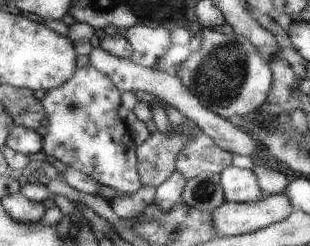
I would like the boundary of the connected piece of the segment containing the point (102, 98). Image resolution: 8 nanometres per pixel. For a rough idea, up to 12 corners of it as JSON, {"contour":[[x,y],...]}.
{"contour":[[91,64],[47,91],[42,150],[119,196],[142,187],[121,93]]}

